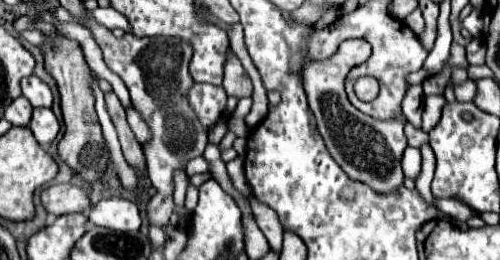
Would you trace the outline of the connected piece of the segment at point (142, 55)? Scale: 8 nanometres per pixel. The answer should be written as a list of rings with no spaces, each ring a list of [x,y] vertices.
[[[90,19],[84,27],[94,33],[106,65],[126,83],[136,111],[152,131],[150,141],[142,145],[150,181],[158,189],[158,193],[148,201],[148,219],[152,225],[164,225],[174,213],[174,171],[184,171],[188,159],[200,157],[208,143],[208,129],[200,125],[186,97],[194,85],[188,73],[192,47],[174,37],[134,37],[130,33],[114,37],[112,31]]]

